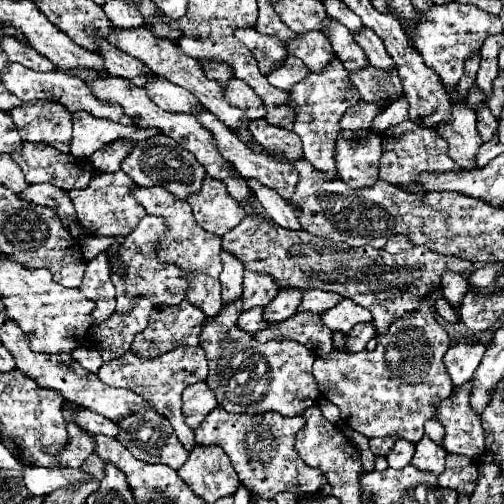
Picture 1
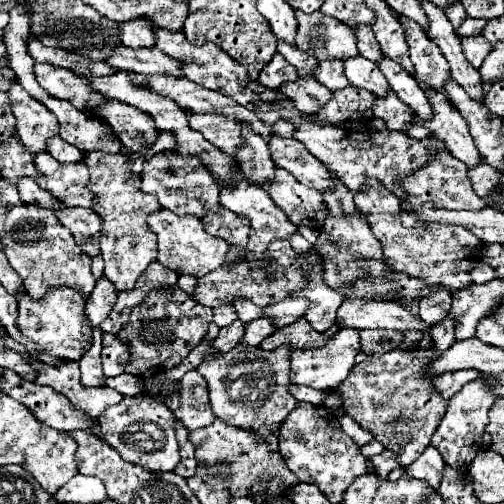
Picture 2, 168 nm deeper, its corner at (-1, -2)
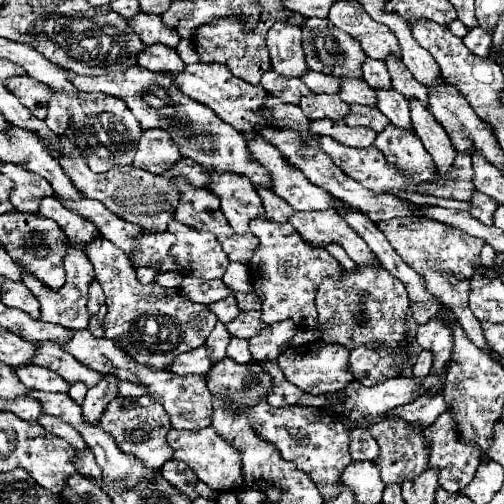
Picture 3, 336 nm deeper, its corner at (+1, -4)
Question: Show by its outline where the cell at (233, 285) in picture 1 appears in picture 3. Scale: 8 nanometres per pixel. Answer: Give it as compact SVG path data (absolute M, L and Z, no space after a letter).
M216 323L216 327L212 329L206 345L212 349L212 361L220 361L226 357L226 347L230 341L230 333L226 331L224 323Z

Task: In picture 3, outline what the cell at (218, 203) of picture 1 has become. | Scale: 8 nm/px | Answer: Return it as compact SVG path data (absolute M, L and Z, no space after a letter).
M252 233L246 235L232 235L230 243L224 243L224 251L228 255L230 261L238 261L238 263L248 263L252 257L254 247L258 245L258 239Z

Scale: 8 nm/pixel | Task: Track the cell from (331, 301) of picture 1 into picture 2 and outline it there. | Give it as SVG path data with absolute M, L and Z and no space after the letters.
M288 297L288 299L284 299L284 301L276 303L276 305L264 307L264 317L272 319L274 325L278 329L282 329L282 327L294 323L296 319L300 319L304 315L306 305L308 303L304 301L304 297L296 297L296 299L294 297Z

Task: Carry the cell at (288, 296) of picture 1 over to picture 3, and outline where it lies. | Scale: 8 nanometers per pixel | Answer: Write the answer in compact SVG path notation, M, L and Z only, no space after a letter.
M230 339L226 355L236 363L248 363L252 359L252 355L248 353L248 339Z

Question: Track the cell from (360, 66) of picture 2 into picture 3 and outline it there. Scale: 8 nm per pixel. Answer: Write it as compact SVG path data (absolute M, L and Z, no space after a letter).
M390 89L390 91L376 91L376 99L378 99L378 109L390 119L390 123L394 123L396 127L402 129L412 129L410 123L410 109L408 109L408 101L398 95L398 91Z

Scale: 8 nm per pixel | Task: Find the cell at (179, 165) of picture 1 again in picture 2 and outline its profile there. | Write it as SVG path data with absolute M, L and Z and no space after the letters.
M174 151L156 153L150 161L144 163L142 173L142 189L146 193L154 193L164 209L170 209L176 215L194 215L202 219L206 213L220 213L220 189L210 173L200 169L200 161L196 157L180 157Z

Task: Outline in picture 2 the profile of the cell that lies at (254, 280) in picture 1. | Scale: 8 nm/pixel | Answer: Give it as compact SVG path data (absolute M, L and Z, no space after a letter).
M236 299L236 303L234 303L234 309L236 309L236 313L238 313L238 319L240 319L242 323L254 321L254 319L258 319L258 317L262 315L262 307L256 307L256 305L252 305L252 301L248 301L248 299Z

